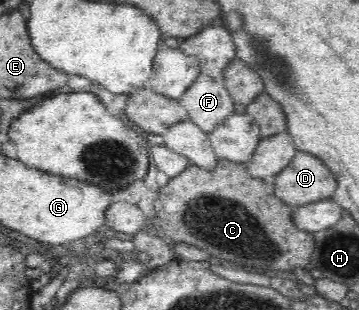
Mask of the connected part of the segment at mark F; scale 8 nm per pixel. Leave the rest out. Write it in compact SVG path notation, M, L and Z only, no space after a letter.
M199 74L178 101L187 109L188 119L207 134L235 114L234 99L225 87L224 80L205 74Z

